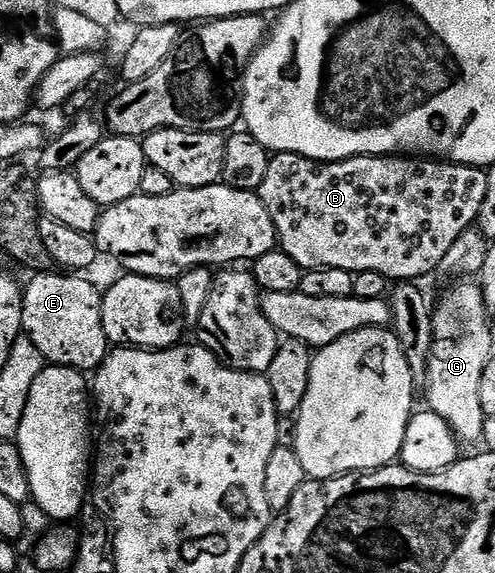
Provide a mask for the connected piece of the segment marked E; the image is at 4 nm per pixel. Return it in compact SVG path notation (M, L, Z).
M61 271L30 276L29 286L24 286L21 298L21 324L24 336L39 347L48 364L95 371L109 356L111 346L103 331L102 290L81 277L84 276L66 275Z

